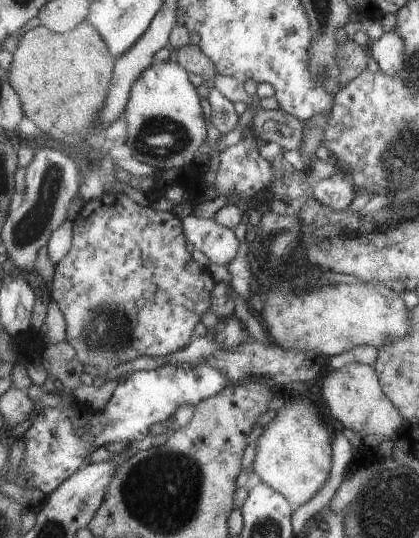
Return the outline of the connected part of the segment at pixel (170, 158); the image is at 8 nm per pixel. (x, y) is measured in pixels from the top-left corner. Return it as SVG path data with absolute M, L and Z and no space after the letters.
M156 62L150 66L134 84L131 96L125 109L124 117L129 125L129 136L126 144L130 147L135 159L152 166L156 171L178 171L180 168L192 167L198 149L208 137L208 125L202 111L202 99L194 83L190 81L190 72L176 62Z

